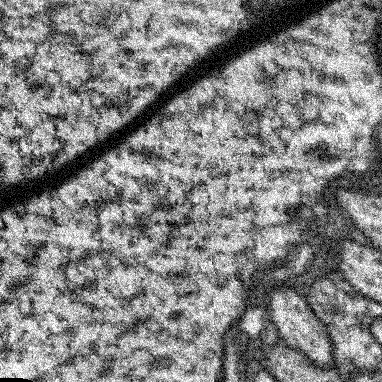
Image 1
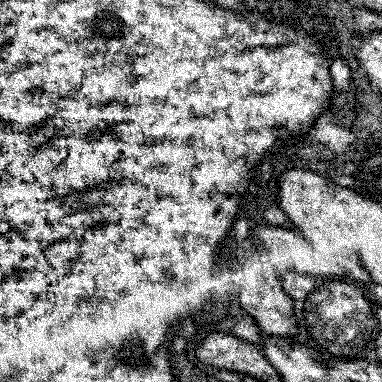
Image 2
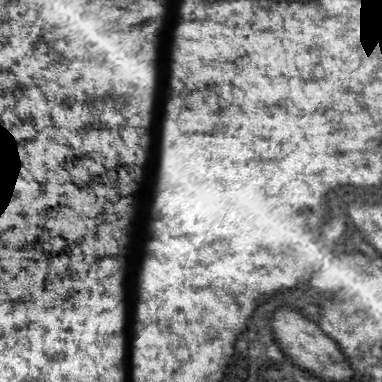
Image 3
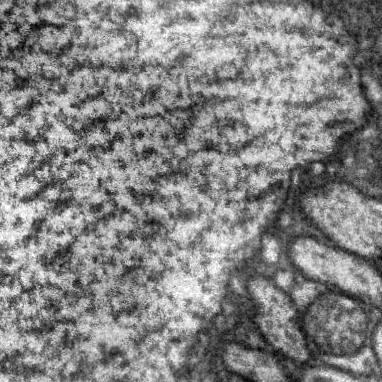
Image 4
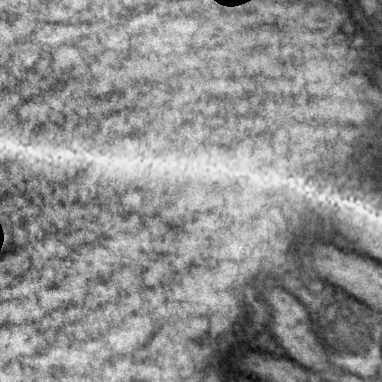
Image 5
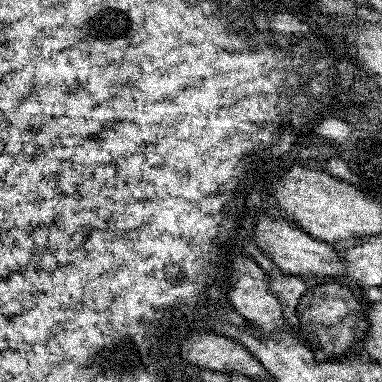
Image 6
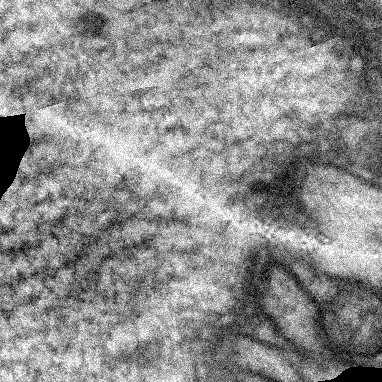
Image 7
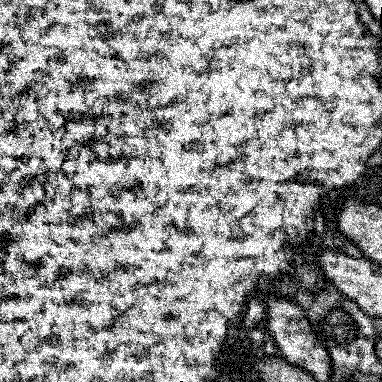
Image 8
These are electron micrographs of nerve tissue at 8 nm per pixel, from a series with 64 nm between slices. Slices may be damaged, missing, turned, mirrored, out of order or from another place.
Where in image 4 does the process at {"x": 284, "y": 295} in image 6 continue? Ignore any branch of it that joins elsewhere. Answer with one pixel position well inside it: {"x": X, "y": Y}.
{"x": 304, "y": 296}

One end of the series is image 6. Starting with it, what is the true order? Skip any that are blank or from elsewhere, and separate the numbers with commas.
6, 2, 7, 4, 5, 8, 1, 3

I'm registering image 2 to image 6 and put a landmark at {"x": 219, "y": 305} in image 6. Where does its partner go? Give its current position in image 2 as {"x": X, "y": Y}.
{"x": 225, "y": 301}

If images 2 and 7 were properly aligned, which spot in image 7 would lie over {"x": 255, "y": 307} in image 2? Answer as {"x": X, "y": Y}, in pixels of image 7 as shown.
{"x": 272, "y": 308}

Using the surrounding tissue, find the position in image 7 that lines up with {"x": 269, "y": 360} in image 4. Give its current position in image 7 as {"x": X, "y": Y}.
{"x": 292, "y": 359}

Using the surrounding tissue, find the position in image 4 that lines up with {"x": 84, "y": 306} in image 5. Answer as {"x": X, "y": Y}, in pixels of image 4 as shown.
{"x": 76, "y": 304}

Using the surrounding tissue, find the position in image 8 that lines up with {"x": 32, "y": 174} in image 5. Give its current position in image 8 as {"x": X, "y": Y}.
{"x": 24, "y": 175}

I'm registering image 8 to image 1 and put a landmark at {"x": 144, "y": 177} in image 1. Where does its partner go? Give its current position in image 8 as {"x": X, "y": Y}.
{"x": 153, "y": 179}

